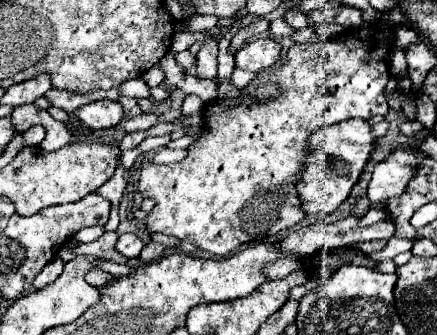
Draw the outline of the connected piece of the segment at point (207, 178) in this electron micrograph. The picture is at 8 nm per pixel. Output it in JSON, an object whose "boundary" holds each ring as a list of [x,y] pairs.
{"boundary":[[[350,30],[338,38],[332,38],[328,42],[318,42],[318,44],[294,44],[284,62],[276,68],[270,68],[268,72],[262,72],[258,74],[256,80],[250,82],[250,86],[260,86],[264,82],[272,82],[272,84],[278,84],[282,88],[282,94],[274,100],[252,100],[252,98],[230,98],[230,100],[224,100],[224,98],[216,98],[208,104],[204,104],[204,134],[198,142],[194,142],[190,148],[188,148],[188,156],[186,160],[182,162],[176,162],[176,164],[146,164],[142,168],[142,174],[140,174],[140,194],[144,198],[152,198],[156,202],[156,206],[150,210],[148,218],[146,218],[146,224],[148,224],[148,232],[162,232],[162,234],[168,234],[168,236],[176,236],[180,240],[190,240],[192,244],[196,244],[198,248],[214,254],[214,256],[226,256],[226,254],[232,254],[238,250],[238,246],[242,244],[248,244],[248,242],[256,242],[256,240],[262,240],[268,238],[268,236],[274,236],[282,230],[288,230],[292,226],[296,226],[306,214],[302,212],[300,208],[300,200],[298,200],[298,192],[296,192],[296,178],[300,176],[300,168],[304,164],[304,158],[306,158],[306,142],[308,142],[308,136],[316,130],[316,128],[322,128],[326,124],[336,124],[336,122],[342,122],[342,120],[348,120],[348,118],[372,118],[376,114],[384,116],[388,112],[388,108],[384,108],[386,104],[386,98],[384,98],[384,86],[388,82],[388,48],[384,44],[390,44],[392,38],[388,34],[380,34],[380,46],[368,46],[366,42],[366,30]]]}

